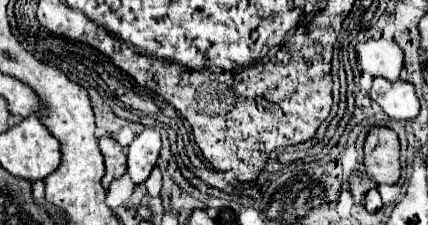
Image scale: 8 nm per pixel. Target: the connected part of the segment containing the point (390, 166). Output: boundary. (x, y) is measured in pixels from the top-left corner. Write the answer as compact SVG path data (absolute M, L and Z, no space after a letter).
M372 128L364 142L366 174L376 184L398 184L400 178L400 142L390 128Z

